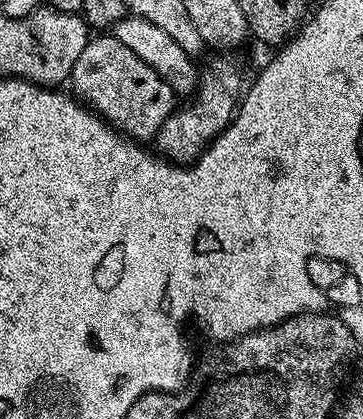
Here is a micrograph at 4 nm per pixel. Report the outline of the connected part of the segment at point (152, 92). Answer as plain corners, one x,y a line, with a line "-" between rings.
96,34
89,39
86,50
82,50
78,62
74,62
71,84
73,97
83,101
96,115
104,117
117,132
137,142
151,141
178,104
172,87
111,34

